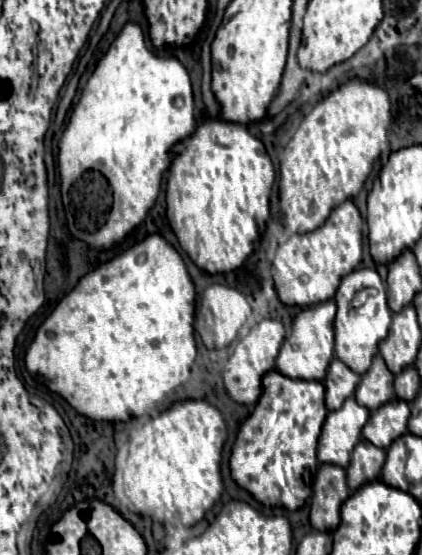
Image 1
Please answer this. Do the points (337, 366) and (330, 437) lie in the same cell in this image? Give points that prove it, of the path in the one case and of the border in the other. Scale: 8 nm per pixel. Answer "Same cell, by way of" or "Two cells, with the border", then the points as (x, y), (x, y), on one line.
Two cells, with the border (328, 412), (338, 411), (348, 398), (354, 396)

